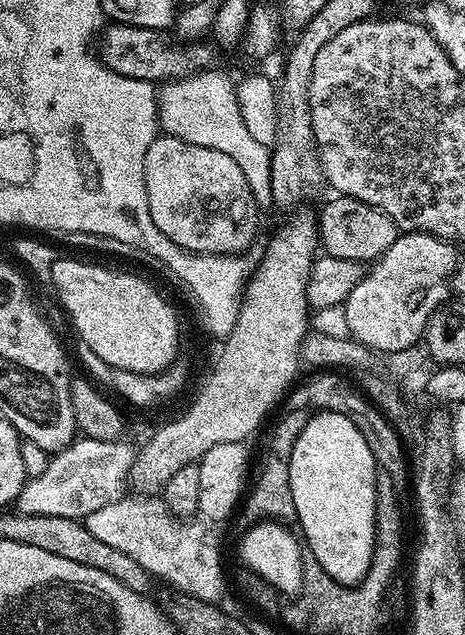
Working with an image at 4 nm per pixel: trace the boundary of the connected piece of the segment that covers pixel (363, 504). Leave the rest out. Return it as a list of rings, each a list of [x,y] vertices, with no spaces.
[[[318,412],[301,426],[301,434],[293,442],[290,457],[290,485],[294,496],[296,524],[301,524],[308,552],[327,571],[330,582],[350,587],[361,584],[373,565],[373,546],[377,543],[377,475],[379,463],[373,458],[367,439],[359,431],[356,420],[341,413]]]

